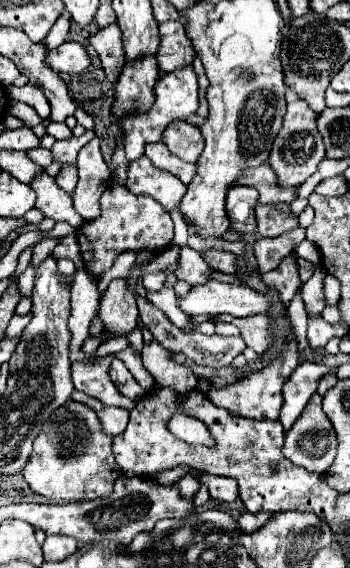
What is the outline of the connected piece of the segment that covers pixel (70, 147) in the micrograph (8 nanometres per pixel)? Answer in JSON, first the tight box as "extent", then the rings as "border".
{"extent":[45,130,95,176],"border":[[[87,130],[83,136],[79,136],[79,138],[69,138],[69,140],[57,140],[55,144],[53,144],[53,148],[51,148],[51,152],[53,152],[53,158],[55,158],[55,162],[45,170],[49,176],[57,176],[57,172],[59,172],[59,168],[61,168],[61,164],[75,164],[75,158],[77,158],[77,152],[89,142],[89,140],[93,140],[95,138],[95,132],[93,130]]]}

